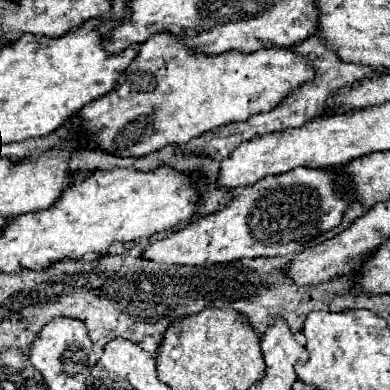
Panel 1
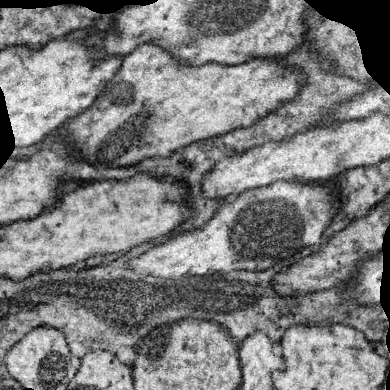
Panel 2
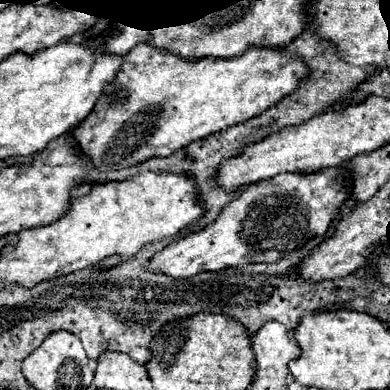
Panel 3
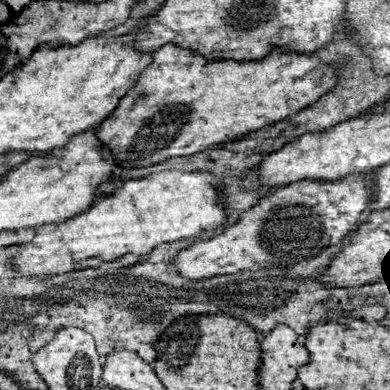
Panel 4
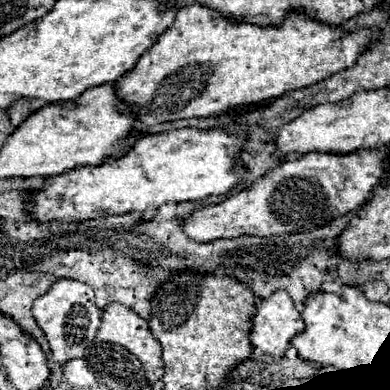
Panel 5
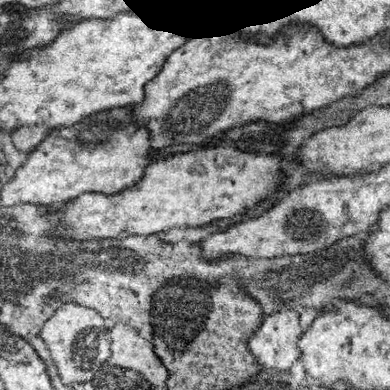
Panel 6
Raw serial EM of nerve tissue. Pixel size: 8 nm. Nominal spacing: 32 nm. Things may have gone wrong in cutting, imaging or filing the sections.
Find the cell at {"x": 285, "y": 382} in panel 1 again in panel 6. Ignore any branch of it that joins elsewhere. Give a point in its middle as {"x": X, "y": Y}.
{"x": 276, "y": 346}

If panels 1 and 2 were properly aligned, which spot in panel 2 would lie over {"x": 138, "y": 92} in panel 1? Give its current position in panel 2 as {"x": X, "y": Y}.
{"x": 118, "y": 106}

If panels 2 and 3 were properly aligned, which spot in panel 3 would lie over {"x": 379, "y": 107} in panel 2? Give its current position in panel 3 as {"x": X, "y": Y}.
{"x": 376, "y": 92}

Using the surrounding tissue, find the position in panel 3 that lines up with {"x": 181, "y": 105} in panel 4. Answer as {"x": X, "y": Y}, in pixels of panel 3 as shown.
{"x": 161, "y": 103}

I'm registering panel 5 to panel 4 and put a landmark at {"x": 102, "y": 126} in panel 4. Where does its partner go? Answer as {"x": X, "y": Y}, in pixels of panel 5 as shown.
{"x": 117, "y": 82}

